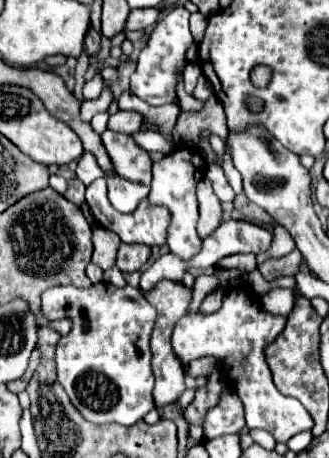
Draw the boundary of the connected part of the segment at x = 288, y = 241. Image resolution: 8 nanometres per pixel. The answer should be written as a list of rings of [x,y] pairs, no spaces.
[[[275,227],[273,233],[275,233],[275,239],[273,239],[271,249],[265,251],[265,253],[261,253],[261,255],[257,255],[257,263],[263,263],[269,257],[283,257],[285,253],[291,253],[291,249],[295,247],[293,237],[283,227]]]

